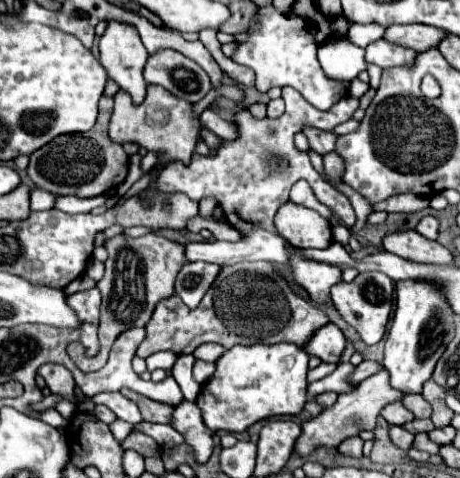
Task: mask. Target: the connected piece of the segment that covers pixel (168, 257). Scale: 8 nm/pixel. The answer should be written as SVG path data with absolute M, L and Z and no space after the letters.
M118 234L106 240L106 252L108 252L108 260L104 262L106 272L104 278L98 282L98 288L102 292L102 318L98 332L100 350L96 356L86 356L80 342L72 342L68 346L70 358L78 364L82 372L92 372L106 364L110 346L120 332L132 326L146 326L158 300L172 294L174 278L178 270L184 266L184 246L166 240L158 234L144 234L140 238Z

